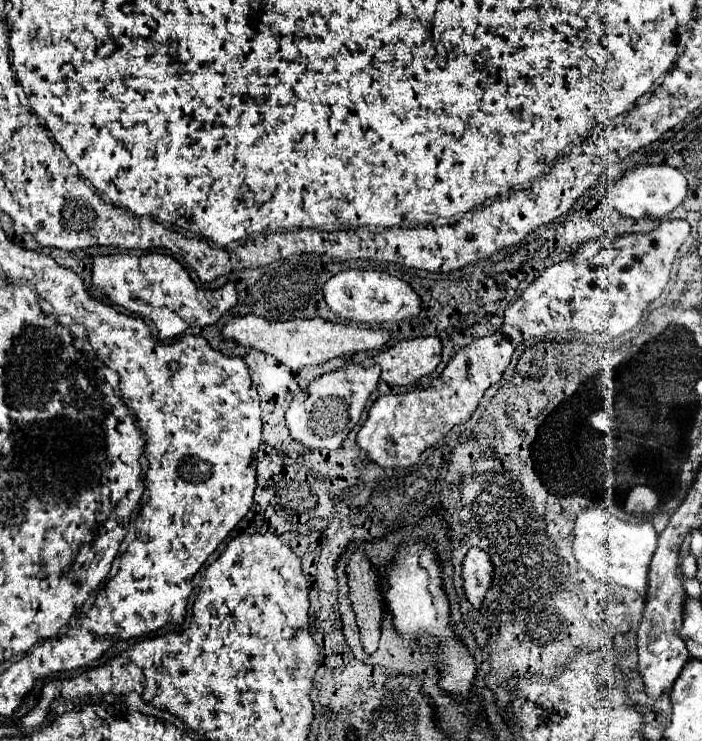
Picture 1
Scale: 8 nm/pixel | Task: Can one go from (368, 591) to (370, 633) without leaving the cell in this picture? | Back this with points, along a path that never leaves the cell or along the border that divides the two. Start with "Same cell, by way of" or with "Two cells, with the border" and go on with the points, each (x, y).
Same cell, by way of (371, 612)

